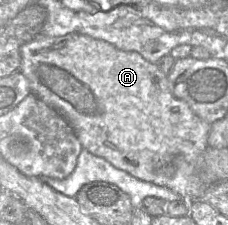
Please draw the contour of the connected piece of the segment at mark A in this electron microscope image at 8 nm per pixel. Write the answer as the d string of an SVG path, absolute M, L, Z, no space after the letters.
M39 33L31 41L24 43L20 47L20 54L20 71L28 79L31 92L44 103L58 111L70 123L84 149L96 156L104 158L114 167L127 172L137 179L167 187L177 193L181 199L190 202L199 199L207 187L210 186L206 185L199 177L197 162L208 148L208 136L211 130L211 124L198 117L185 101L176 98L172 94L168 75L163 73L156 64L147 61L135 51L123 51L104 40L94 39L80 33L70 33L56 37Z

